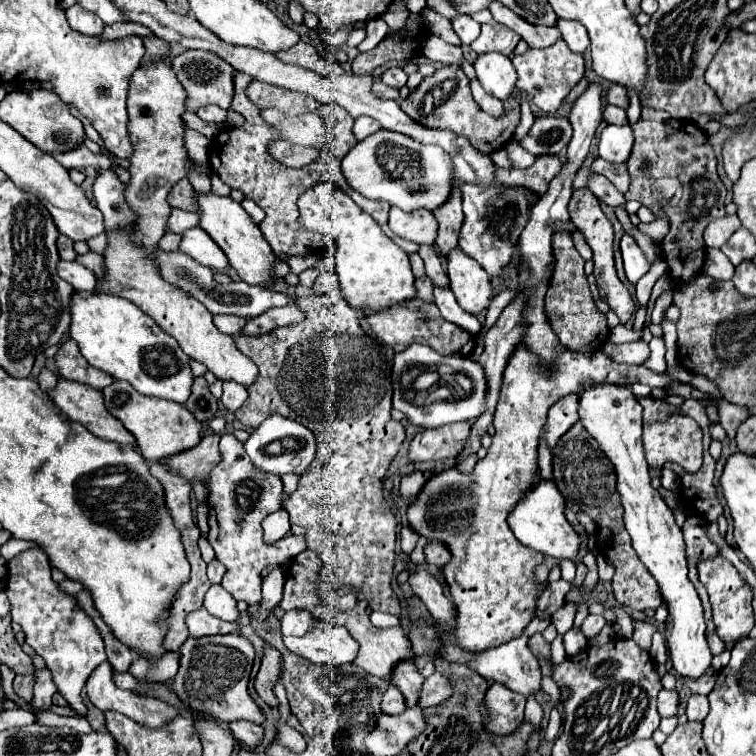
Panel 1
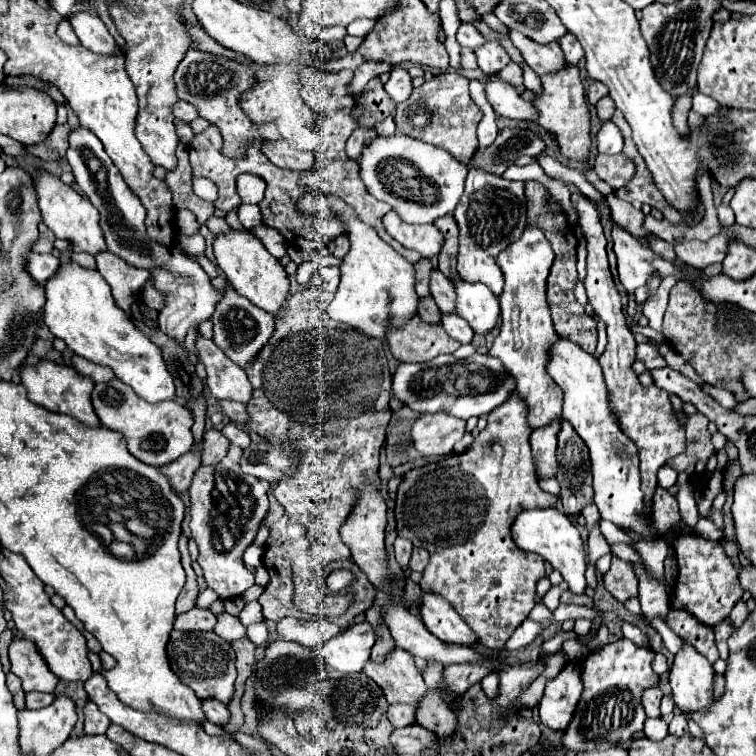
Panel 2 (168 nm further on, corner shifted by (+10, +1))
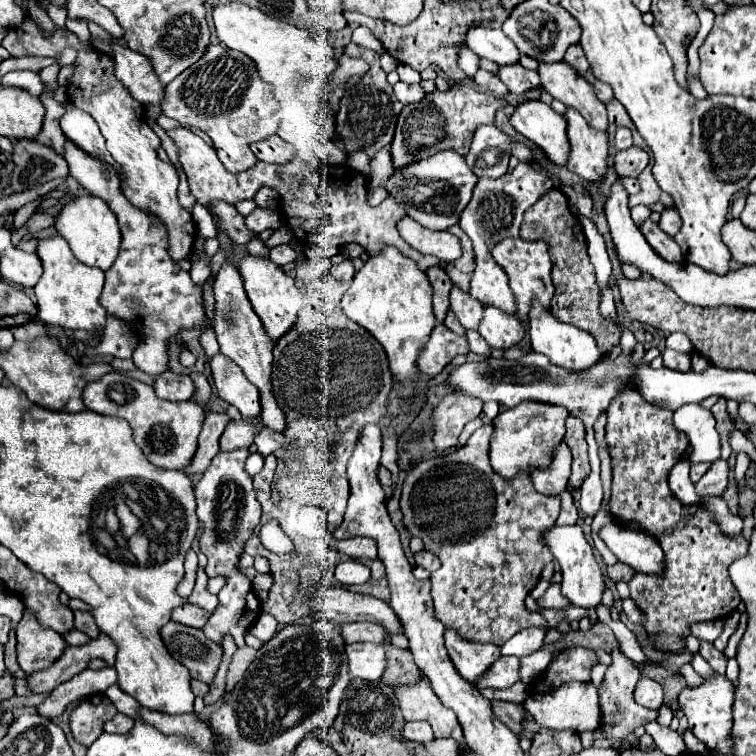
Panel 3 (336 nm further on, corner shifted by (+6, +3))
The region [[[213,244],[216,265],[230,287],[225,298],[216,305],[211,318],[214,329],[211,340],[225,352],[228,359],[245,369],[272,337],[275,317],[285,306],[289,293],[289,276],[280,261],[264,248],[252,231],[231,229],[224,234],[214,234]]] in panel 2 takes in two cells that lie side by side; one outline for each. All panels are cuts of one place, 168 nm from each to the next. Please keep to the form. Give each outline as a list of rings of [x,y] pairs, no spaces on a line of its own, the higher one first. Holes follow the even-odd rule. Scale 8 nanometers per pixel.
[[[231,229],[224,234],[214,234],[213,244],[216,265],[220,273],[227,278],[228,286],[256,307],[278,317],[279,310],[285,306],[290,288],[289,276],[280,261],[264,248],[252,231],[245,229]]]
[[[228,287],[225,298],[216,305],[216,311],[212,316],[214,335],[211,340],[225,352],[225,356],[236,362],[243,369],[248,363],[252,363],[254,356],[260,352],[263,346],[272,337],[275,328],[275,316],[271,312],[265,312],[256,307],[250,300],[236,293],[235,289]]]

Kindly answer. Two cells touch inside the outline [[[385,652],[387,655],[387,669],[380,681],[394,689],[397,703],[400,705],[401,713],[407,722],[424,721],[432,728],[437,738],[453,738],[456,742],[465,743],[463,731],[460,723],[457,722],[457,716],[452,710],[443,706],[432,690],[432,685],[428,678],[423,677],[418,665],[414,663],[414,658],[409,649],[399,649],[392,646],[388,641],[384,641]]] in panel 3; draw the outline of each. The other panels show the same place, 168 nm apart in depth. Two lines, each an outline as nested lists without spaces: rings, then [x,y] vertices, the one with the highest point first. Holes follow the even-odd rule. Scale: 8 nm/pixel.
[[[384,641],[387,655],[387,669],[380,681],[395,689],[397,686],[410,686],[418,683],[423,677],[409,649],[399,649]]]
[[[422,677],[418,683],[410,686],[397,686],[394,695],[407,722],[428,722],[435,739],[453,738],[460,744],[465,743],[456,714],[443,706],[428,678]]]

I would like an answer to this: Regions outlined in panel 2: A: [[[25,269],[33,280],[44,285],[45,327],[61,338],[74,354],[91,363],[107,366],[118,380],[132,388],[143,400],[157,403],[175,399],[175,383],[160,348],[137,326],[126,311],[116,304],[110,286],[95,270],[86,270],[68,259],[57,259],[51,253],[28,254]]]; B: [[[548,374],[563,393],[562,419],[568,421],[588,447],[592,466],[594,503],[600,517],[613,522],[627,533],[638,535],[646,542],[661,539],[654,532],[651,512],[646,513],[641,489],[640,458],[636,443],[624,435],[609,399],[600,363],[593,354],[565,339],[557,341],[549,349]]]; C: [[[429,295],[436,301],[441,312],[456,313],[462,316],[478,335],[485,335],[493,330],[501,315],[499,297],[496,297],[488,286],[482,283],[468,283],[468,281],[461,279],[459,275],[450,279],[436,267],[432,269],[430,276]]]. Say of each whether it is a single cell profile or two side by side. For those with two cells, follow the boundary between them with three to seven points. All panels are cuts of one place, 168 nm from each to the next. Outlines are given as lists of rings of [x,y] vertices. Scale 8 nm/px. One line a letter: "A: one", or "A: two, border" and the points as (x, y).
A: two, border (63, 261), (56, 268), (55, 272), (42, 284)
B: one
C: two, border (451, 279), (454, 296), (455, 312)

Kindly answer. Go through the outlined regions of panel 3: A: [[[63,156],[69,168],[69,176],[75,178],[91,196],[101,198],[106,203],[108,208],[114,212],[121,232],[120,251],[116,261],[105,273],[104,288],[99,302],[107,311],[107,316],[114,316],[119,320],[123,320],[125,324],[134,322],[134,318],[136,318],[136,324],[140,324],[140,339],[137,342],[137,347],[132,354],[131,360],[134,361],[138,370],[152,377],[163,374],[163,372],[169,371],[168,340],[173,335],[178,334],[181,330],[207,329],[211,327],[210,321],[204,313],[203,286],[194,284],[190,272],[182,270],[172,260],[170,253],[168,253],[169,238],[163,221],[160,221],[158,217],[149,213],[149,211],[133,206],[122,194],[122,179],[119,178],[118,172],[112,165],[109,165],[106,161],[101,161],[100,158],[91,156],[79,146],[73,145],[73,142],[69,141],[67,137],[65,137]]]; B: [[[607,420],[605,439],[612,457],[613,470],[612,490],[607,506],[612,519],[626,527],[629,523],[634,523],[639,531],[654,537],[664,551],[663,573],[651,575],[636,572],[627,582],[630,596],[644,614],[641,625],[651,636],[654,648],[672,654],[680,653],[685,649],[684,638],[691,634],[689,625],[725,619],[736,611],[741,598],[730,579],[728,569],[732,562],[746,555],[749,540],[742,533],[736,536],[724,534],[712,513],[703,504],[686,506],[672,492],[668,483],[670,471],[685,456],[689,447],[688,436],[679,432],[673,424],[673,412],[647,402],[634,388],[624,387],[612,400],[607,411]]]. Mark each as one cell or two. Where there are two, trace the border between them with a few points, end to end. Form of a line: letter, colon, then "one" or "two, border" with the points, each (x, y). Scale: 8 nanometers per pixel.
A: one
B: one

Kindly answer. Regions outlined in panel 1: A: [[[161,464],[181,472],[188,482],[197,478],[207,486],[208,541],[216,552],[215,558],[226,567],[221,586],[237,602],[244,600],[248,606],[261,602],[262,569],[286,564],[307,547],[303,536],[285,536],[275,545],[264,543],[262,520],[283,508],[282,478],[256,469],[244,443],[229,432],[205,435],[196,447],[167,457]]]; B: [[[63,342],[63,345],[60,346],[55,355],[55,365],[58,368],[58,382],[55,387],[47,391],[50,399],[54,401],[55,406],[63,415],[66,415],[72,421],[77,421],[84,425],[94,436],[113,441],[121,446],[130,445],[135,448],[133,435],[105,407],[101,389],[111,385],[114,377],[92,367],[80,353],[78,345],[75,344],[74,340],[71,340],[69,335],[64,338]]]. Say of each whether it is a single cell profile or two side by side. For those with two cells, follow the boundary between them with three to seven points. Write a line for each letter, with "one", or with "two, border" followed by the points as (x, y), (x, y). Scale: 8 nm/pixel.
A: two, border (221, 434), (218, 442), (221, 458), (209, 471), (205, 478), (206, 484)
B: two, border (58, 375), (69, 380), (90, 384), (100, 390)

